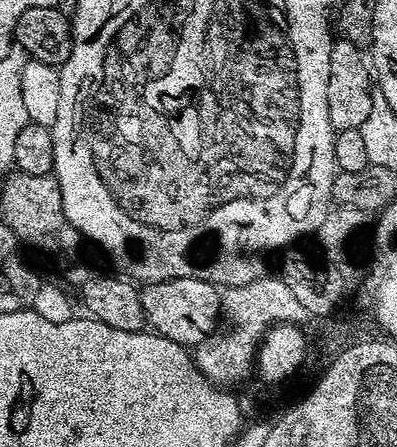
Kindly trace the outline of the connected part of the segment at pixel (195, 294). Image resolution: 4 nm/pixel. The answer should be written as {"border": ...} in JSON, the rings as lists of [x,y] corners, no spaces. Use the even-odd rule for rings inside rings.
{"border":[[[169,279],[163,283],[145,284],[138,292],[138,299],[142,306],[142,317],[147,328],[150,326],[158,334],[158,337],[165,340],[167,344],[179,343],[182,347],[194,349],[198,344],[205,343],[219,330],[220,295],[218,299],[218,294],[220,294],[219,288],[213,283],[205,283],[199,279]]]}

